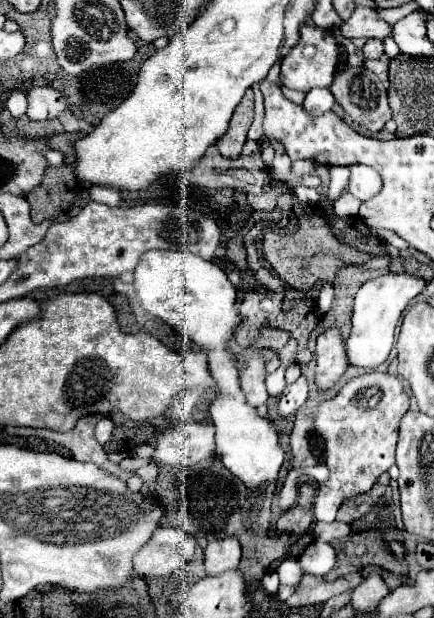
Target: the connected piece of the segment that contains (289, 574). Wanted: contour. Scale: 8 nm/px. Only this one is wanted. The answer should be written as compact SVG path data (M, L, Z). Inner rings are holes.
M293 558L283 560L279 564L279 568L277 568L277 574L279 574L281 586L297 586L299 576L301 576L301 570L297 566L297 560L293 560Z

